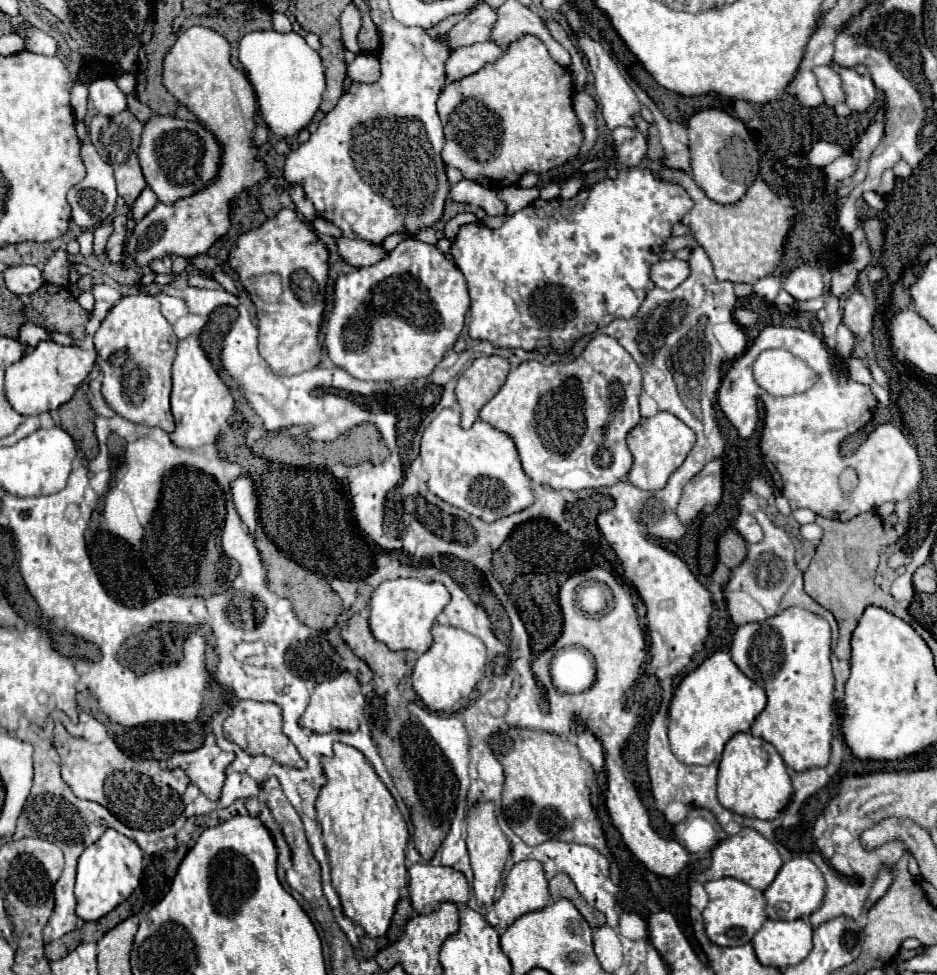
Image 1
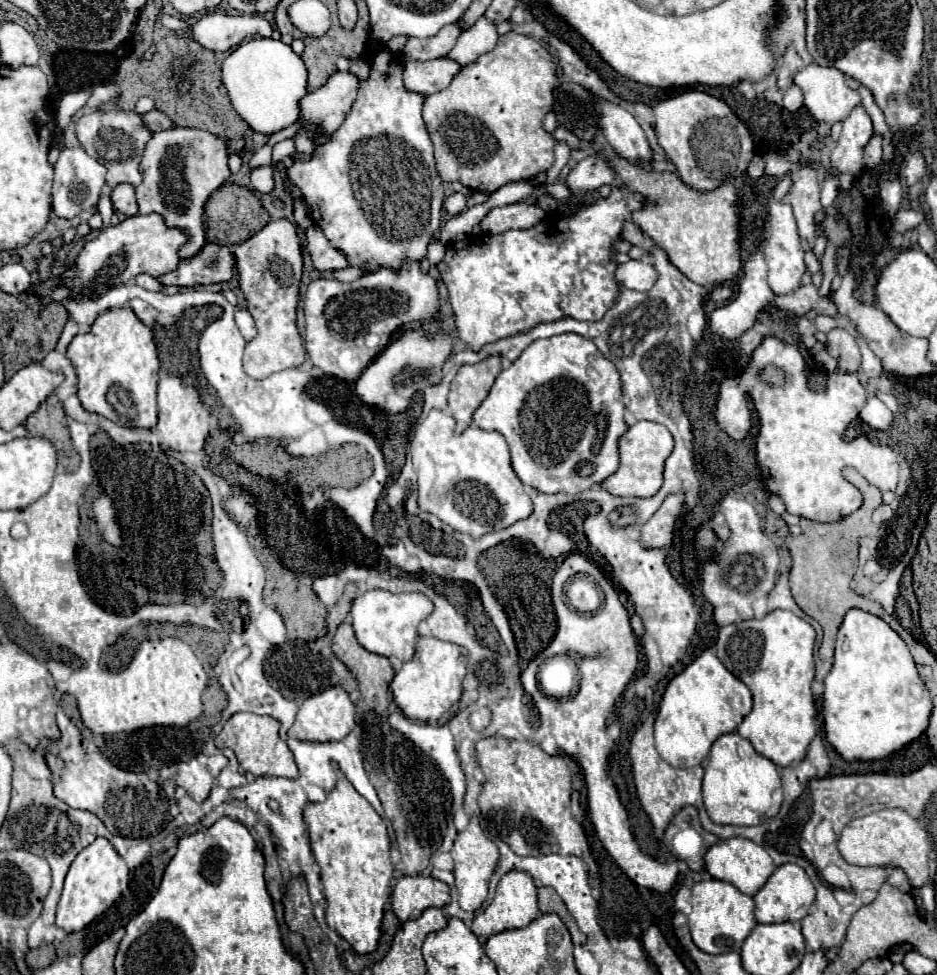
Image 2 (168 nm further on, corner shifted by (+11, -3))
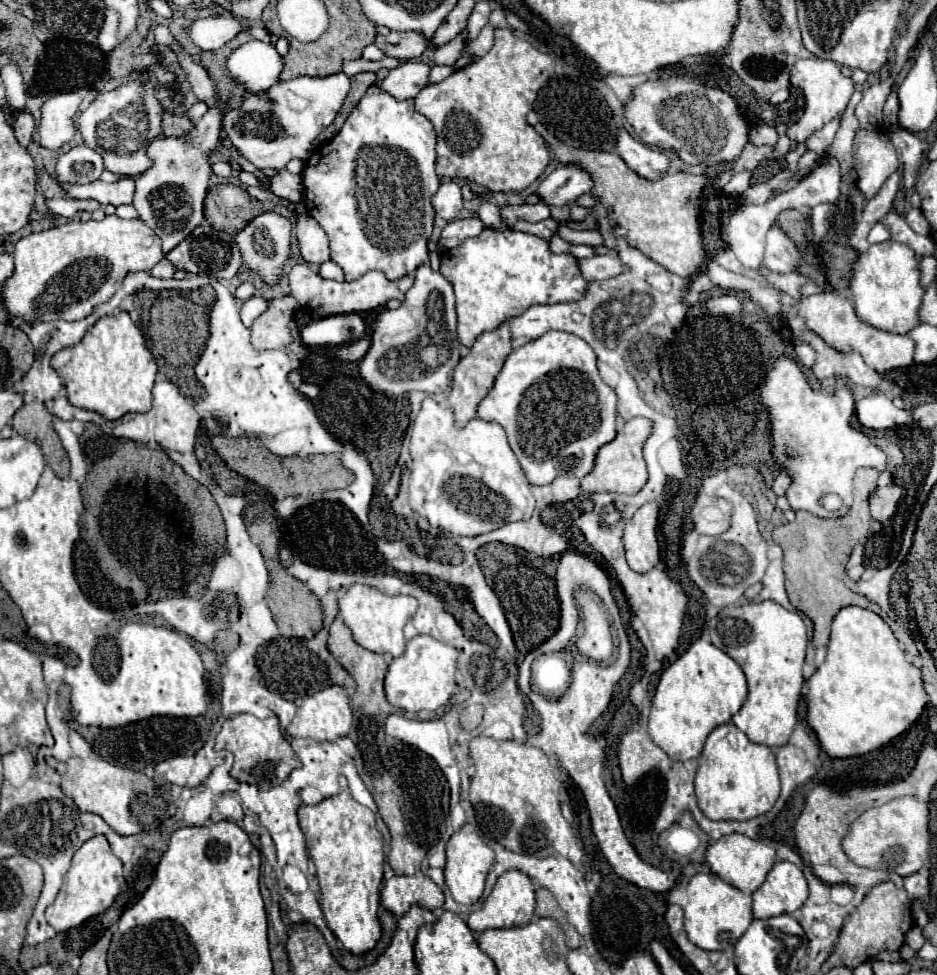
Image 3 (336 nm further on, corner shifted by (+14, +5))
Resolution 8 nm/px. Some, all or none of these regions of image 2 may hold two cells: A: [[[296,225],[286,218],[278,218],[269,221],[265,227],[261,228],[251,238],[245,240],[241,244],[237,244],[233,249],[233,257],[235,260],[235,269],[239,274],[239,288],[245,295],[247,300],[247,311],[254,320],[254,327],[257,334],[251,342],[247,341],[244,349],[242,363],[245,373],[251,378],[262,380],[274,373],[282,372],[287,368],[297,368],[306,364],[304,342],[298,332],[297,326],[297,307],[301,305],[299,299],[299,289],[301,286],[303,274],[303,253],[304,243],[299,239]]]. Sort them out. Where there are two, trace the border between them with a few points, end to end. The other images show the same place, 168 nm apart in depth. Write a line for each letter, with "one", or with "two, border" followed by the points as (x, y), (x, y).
A: one

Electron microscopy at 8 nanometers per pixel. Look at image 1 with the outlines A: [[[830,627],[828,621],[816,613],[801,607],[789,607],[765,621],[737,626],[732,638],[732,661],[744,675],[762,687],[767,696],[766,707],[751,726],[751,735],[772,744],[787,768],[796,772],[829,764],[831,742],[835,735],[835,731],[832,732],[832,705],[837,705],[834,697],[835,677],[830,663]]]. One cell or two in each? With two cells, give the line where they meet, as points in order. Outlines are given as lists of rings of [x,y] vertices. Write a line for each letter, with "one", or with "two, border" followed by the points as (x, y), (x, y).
A: one

